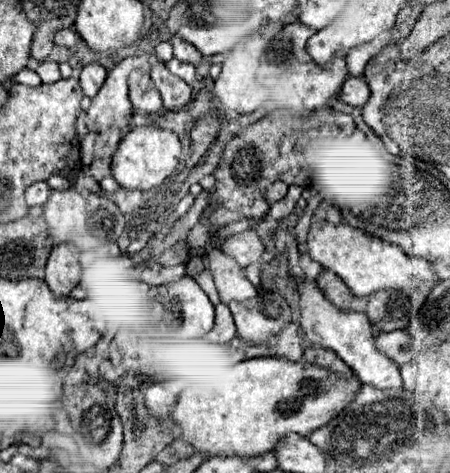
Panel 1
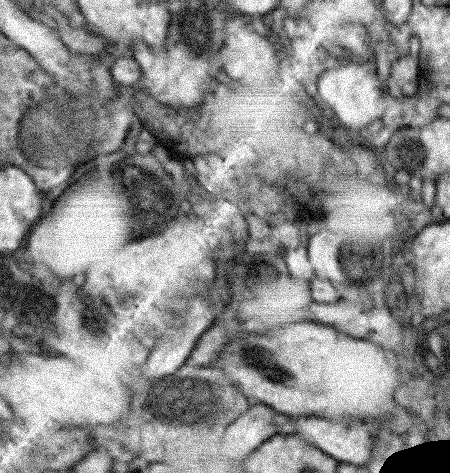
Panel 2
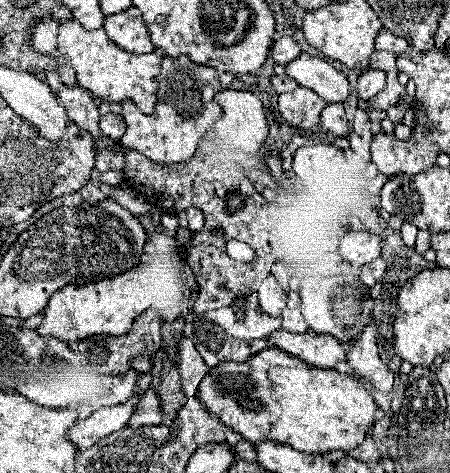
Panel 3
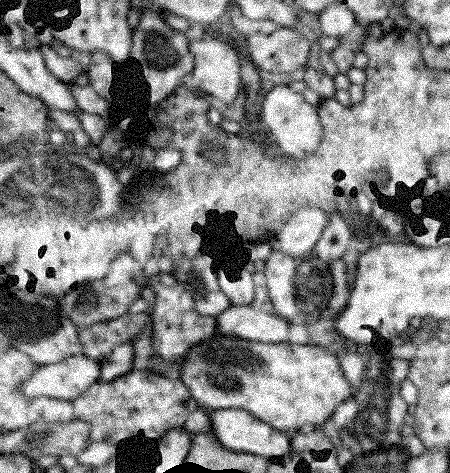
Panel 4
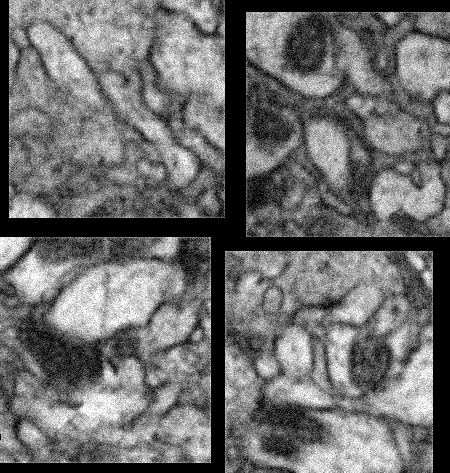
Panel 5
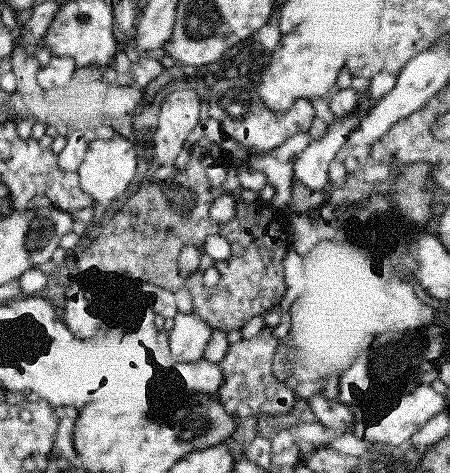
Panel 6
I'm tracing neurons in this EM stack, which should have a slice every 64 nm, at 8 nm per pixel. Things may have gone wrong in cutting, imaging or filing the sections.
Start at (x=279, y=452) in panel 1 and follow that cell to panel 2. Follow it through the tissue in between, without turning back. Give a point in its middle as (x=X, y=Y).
(x=256, y=427)

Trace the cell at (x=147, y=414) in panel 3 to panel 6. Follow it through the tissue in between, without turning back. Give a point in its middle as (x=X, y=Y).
(x=331, y=414)

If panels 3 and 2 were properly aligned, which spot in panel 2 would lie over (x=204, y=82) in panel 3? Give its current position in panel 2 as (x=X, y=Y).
(x=216, y=26)

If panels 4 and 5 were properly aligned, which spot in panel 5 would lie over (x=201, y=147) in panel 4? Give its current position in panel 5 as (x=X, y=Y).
(x=304, y=220)

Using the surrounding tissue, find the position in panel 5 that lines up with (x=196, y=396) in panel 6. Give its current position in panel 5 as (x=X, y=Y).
(x=286, y=415)

